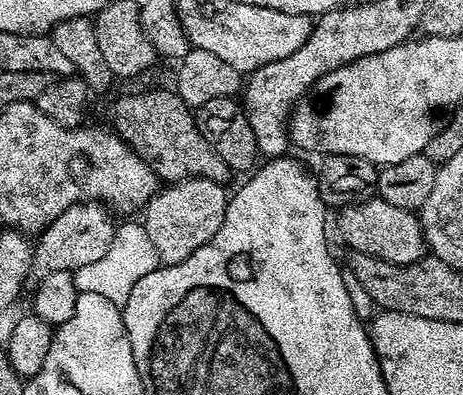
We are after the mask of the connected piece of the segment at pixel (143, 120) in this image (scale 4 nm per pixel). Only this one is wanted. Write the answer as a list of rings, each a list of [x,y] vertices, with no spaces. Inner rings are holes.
[[[175,89],[148,90],[145,94],[126,95],[124,106],[116,110],[114,130],[123,142],[131,146],[139,158],[144,159],[145,164],[156,173],[157,179],[165,183],[181,182],[183,178],[205,178],[224,184],[230,177],[228,165],[222,160],[222,156],[218,156],[218,152],[214,152],[214,148],[210,148],[210,144],[206,144],[206,140],[202,140],[202,132],[198,132],[195,113],[178,97]]]

